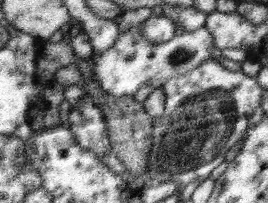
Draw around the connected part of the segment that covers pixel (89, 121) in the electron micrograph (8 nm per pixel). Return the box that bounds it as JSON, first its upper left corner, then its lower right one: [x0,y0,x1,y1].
[62,94,111,157]

